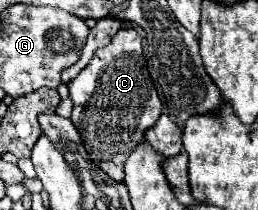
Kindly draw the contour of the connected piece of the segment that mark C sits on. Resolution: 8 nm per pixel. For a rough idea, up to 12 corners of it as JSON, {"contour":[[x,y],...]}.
{"contour":[[121,28],[67,86],[91,160],[123,182],[161,116],[139,34]]}

